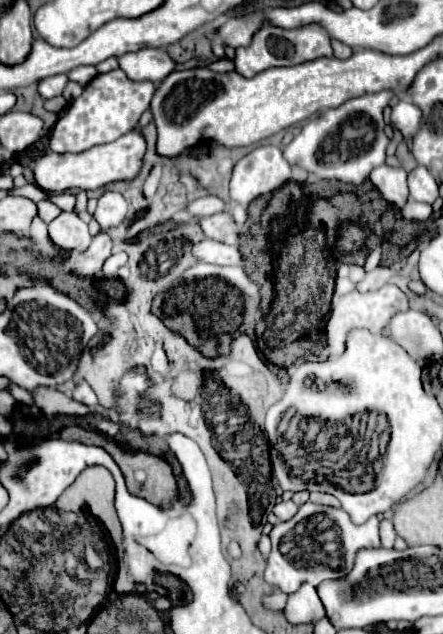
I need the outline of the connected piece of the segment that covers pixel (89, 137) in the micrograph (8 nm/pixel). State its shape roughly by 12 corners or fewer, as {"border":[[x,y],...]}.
{"border":[[97,75],[53,125],[53,153],[81,153],[137,125],[153,83]]}

